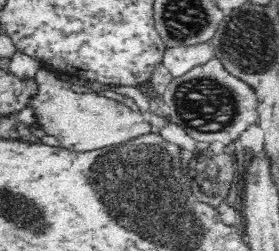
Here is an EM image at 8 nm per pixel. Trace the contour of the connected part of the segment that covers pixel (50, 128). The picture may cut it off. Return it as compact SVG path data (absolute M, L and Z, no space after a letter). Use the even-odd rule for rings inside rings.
M47 67L41 68L36 77L40 82L40 91L32 98L36 124L40 126L39 130L43 128L47 136L55 136L63 148L79 152L104 149L151 130L151 126L139 111L135 112L117 100L94 92L74 92L67 81L55 77L54 71Z

